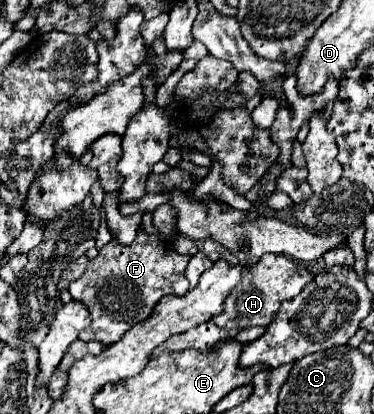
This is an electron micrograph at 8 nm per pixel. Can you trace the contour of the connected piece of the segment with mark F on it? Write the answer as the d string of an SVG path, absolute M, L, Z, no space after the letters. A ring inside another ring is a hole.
M138 229L132 245L124 247L112 239L100 249L98 257L88 263L84 275L68 287L72 299L80 301L92 317L90 327L80 333L80 339L98 341L108 347L120 341L122 335L136 323L144 321L164 295L184 295L190 289L184 275L188 259L190 257L180 255L174 249L166 249L164 241L158 241L142 229Z

